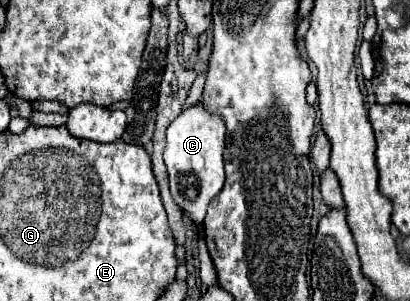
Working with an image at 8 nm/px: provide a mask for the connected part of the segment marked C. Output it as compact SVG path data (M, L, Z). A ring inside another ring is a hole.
M202 104L186 108L168 126L164 160L170 176L170 192L174 202L198 226L206 216L208 204L224 186L224 158L222 158L224 146L226 146L226 128L222 118L206 112Z

